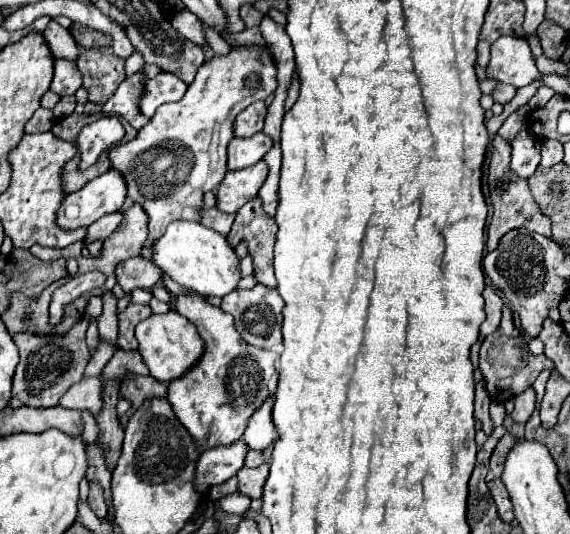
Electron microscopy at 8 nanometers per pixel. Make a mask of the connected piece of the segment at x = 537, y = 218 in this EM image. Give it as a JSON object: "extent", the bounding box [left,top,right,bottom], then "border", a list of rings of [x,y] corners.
{"extent":[487,136,551,252],"border":[[[495,136],[491,142],[491,164],[489,164],[489,196],[493,202],[493,218],[491,218],[491,224],[487,230],[487,252],[495,250],[501,236],[505,236],[511,228],[527,228],[527,230],[539,232],[547,238],[551,236],[551,220],[547,220],[547,216],[541,212],[541,208],[533,200],[527,180],[517,178],[511,172],[509,160],[511,160],[509,144],[503,138]]]}

